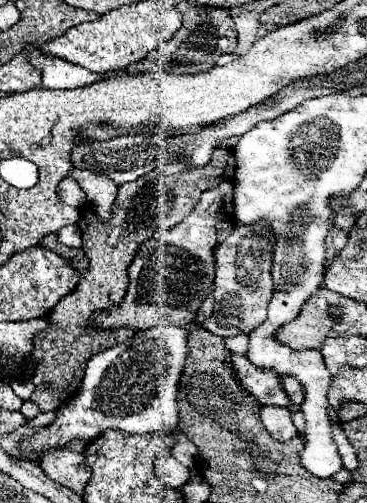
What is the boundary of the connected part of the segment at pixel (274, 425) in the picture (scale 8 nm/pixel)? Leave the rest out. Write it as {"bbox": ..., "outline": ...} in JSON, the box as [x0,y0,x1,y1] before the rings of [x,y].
{"bbox":[260,406,296,442],"outline":[[[260,406],[262,424],[280,442],[288,442],[296,436],[296,428],[294,428],[290,416],[292,416],[292,412],[284,406]]]}

